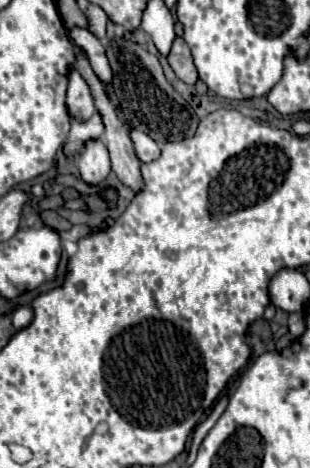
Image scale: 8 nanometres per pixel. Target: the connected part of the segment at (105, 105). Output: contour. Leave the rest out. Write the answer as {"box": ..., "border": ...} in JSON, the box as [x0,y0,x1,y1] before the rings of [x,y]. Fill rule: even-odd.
{"box":[75,46,143,192],"border":[[[75,46],[75,54],[77,54],[77,64],[75,64],[75,68],[77,68],[77,70],[81,72],[81,76],[89,82],[91,92],[93,92],[93,96],[95,96],[95,106],[97,106],[97,110],[99,110],[101,116],[103,116],[103,124],[105,124],[103,142],[105,142],[105,146],[107,146],[107,150],[109,150],[113,172],[115,172],[117,178],[119,178],[125,186],[129,186],[133,192],[141,192],[141,190],[143,190],[143,178],[141,178],[141,170],[139,170],[139,168],[141,168],[141,162],[139,162],[139,158],[135,156],[135,150],[133,150],[131,138],[129,138],[129,134],[127,134],[127,128],[125,128],[125,124],[117,118],[115,108],[113,108],[111,100],[109,100],[107,94],[105,94],[105,86],[101,84],[101,80],[99,80],[99,78],[95,76],[95,72],[91,70],[89,60],[87,60],[85,56],[81,56],[81,48],[79,48],[79,46]]]}

